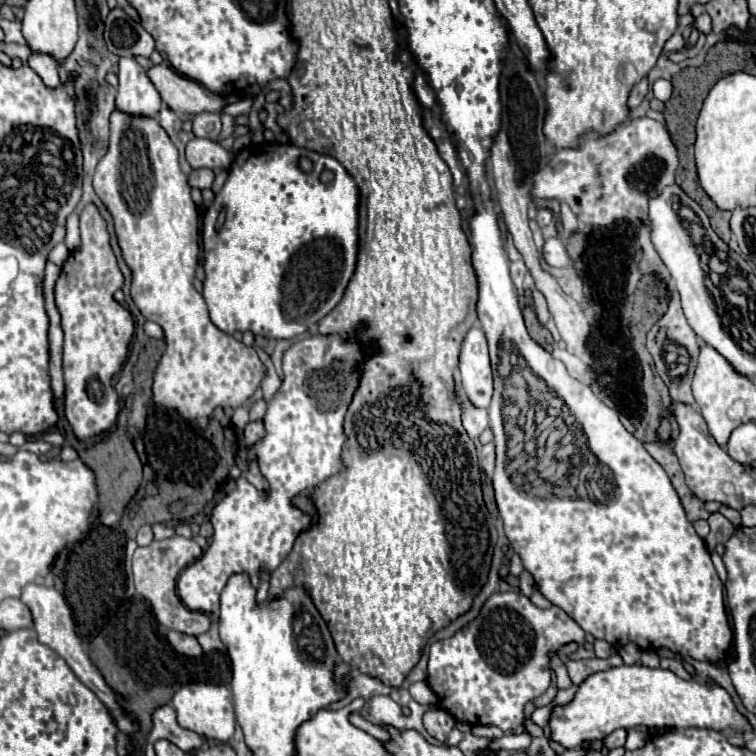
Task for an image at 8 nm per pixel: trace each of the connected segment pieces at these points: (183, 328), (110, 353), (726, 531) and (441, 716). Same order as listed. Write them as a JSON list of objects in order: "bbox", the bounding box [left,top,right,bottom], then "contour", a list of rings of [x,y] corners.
[{"bbox":[93,110,265,426],"contour":[[[121,110],[111,114],[109,150],[99,160],[93,176],[93,188],[107,204],[115,220],[115,232],[127,266],[133,272],[131,298],[147,320],[161,324],[165,330],[167,350],[157,364],[153,380],[153,402],[165,408],[175,408],[183,418],[193,420],[197,426],[205,426],[209,414],[217,406],[243,406],[265,376],[265,368],[257,352],[231,334],[219,330],[211,318],[203,296],[195,290],[193,278],[199,264],[199,216],[197,206],[191,200],[191,186],[179,166],[179,152],[167,132],[155,118],[133,116]]]},{"bbox":[55,204,135,440],"contour":[[[87,204],[81,212],[81,244],[79,248],[69,252],[65,260],[59,280],[55,284],[55,304],[61,314],[63,328],[63,378],[65,378],[65,416],[77,438],[85,440],[93,434],[101,434],[109,430],[119,414],[119,398],[115,388],[111,386],[113,374],[117,374],[129,354],[131,338],[135,332],[135,320],[127,308],[123,308],[113,294],[123,286],[125,278],[117,266],[115,254],[111,250],[111,236],[107,232],[107,224],[99,214],[95,204]]]},{"bbox":[705,512,735,552],"contour":[[[713,512],[713,514],[707,518],[707,522],[709,522],[709,526],[711,526],[711,532],[709,532],[709,536],[705,538],[705,544],[707,544],[707,548],[713,552],[715,544],[727,542],[727,538],[735,532],[735,526],[733,526],[721,512]]]},{"bbox":[423,710,455,742],"contour":[[[429,710],[429,712],[425,714],[423,722],[425,722],[425,730],[427,730],[433,738],[437,738],[439,742],[443,742],[443,740],[449,736],[451,728],[455,726],[455,720],[453,720],[447,712],[441,712],[441,710]]]}]

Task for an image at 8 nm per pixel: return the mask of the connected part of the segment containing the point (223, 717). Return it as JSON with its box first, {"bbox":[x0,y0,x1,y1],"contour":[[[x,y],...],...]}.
{"bbox":[173,684,235,740],"contour":[[[187,684],[181,686],[173,700],[173,708],[177,710],[177,722],[183,728],[195,730],[203,734],[207,740],[229,740],[235,732],[235,712],[231,702],[231,692],[223,684]]]}

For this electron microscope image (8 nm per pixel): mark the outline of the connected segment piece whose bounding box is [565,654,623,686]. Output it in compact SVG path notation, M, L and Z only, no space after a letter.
M613 654L611 658L605 658L605 660L601 660L601 658L591 658L591 660L565 660L565 664L567 664L567 670L569 670L569 676L571 676L571 680L573 680L573 684L575 686L579 686L585 678L589 678L591 674L595 674L595 672L601 672L601 670L609 670L609 668L613 668L613 666L621 666L623 664L623 660L617 656L617 654Z

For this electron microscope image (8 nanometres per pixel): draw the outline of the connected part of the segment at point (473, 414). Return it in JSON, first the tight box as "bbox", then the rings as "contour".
{"bbox":[455,372,489,438],"contour":[[[455,372],[455,394],[459,398],[459,404],[461,404],[461,416],[463,416],[463,426],[465,430],[471,434],[471,438],[477,438],[487,426],[489,426],[489,420],[487,420],[487,410],[485,408],[477,408],[471,404],[471,400],[467,398],[463,386],[461,386],[461,380],[459,380],[459,372]]]}

